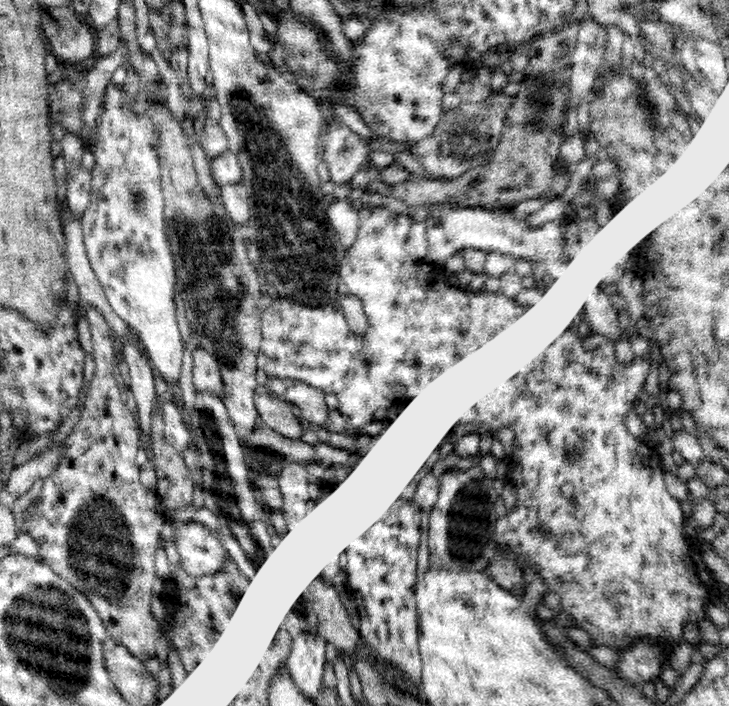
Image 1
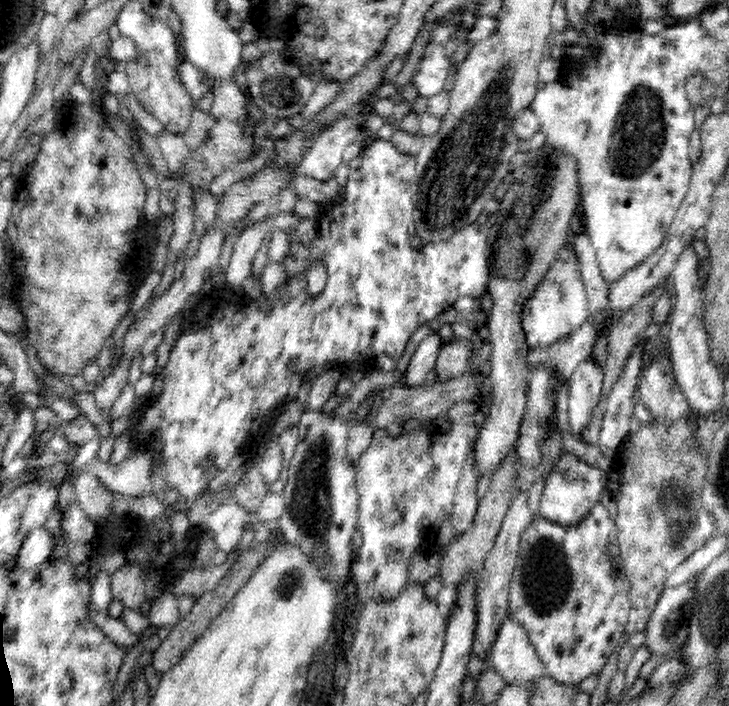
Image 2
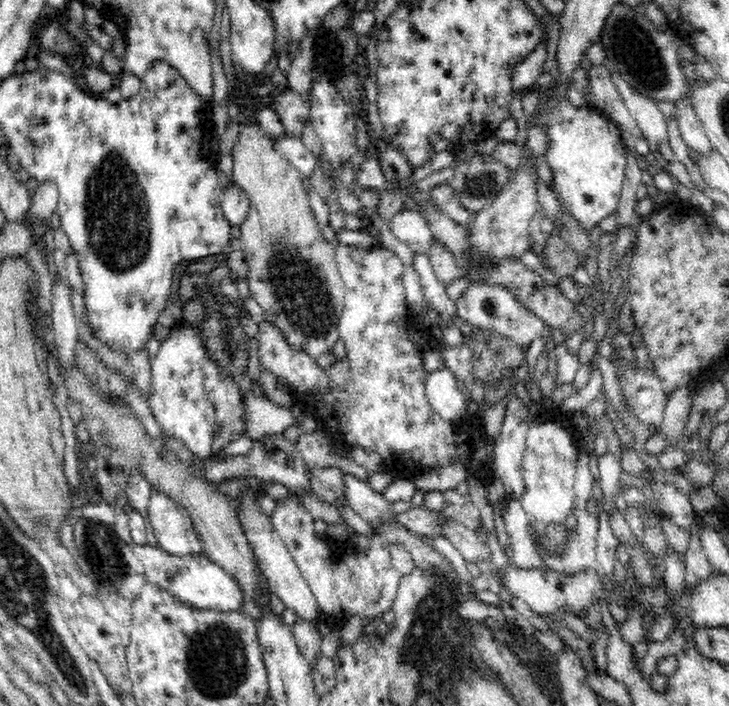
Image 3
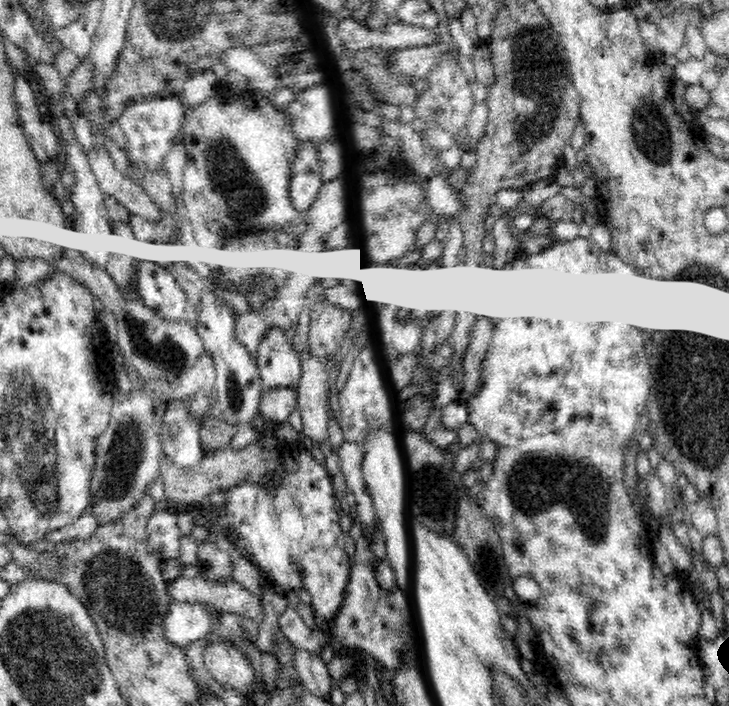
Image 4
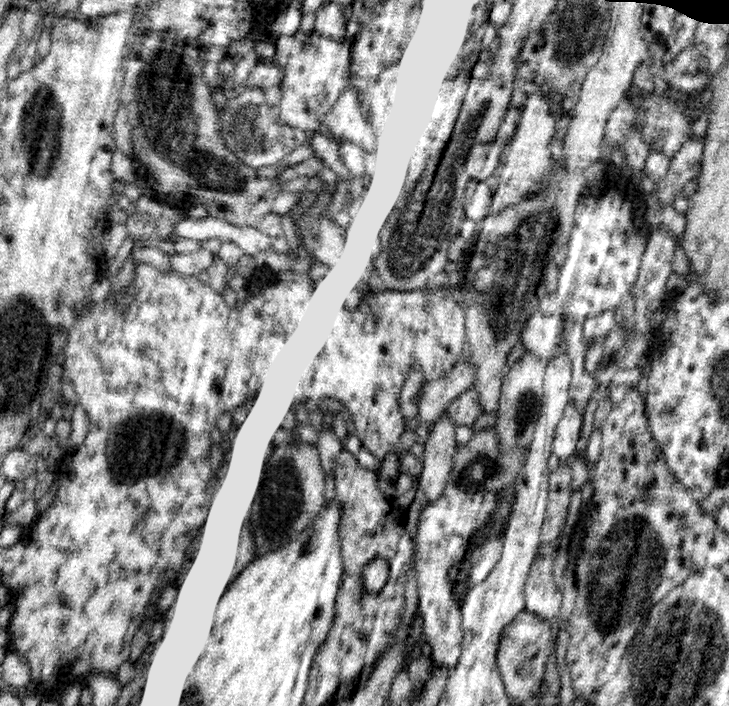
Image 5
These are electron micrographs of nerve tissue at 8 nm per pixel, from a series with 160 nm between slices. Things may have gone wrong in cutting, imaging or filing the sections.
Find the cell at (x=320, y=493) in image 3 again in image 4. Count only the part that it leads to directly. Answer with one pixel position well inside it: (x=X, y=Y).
(x=277, y=406)

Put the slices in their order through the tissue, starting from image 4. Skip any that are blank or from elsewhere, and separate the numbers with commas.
4, 5, 1, 2, 3

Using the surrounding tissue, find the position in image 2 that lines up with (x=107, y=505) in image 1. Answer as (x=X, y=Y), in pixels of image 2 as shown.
(x=665, y=470)

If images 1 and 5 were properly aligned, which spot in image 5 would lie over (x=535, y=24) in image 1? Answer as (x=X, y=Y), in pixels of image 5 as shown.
(x=171, y=19)

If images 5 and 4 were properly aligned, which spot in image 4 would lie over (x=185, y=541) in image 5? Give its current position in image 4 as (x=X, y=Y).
(x=503, y=563)

